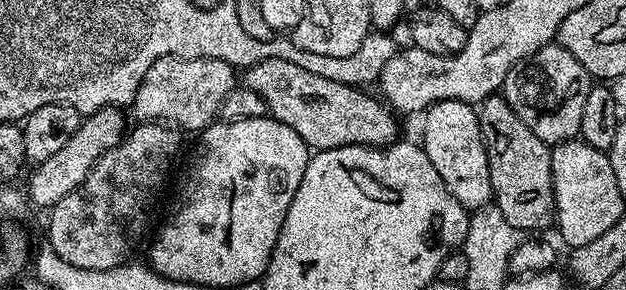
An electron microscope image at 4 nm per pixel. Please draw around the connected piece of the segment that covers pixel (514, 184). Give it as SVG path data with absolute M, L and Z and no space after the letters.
M496 93L488 99L483 100L478 104L479 112L479 128L481 129L481 137L485 141L485 153L489 161L489 181L491 182L491 198L494 206L498 207L501 213L505 215L505 220L509 221L510 225L516 227L522 233L528 231L543 231L548 226L549 228L555 222L555 194L553 193L553 177L551 173L551 147L541 141L541 137L537 137L537 133L533 133L533 129L529 129L529 125L525 125L525 121L521 121L521 117L517 117L517 113L513 113L513 109L503 100L502 94Z

